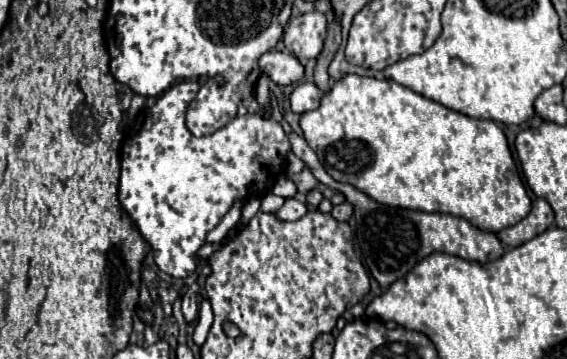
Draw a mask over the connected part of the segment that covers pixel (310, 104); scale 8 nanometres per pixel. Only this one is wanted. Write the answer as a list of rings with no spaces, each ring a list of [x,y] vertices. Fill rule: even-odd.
[[[300,83],[290,95],[290,105],[292,111],[300,115],[316,109],[320,105],[320,99],[322,99],[322,91],[314,83]]]

